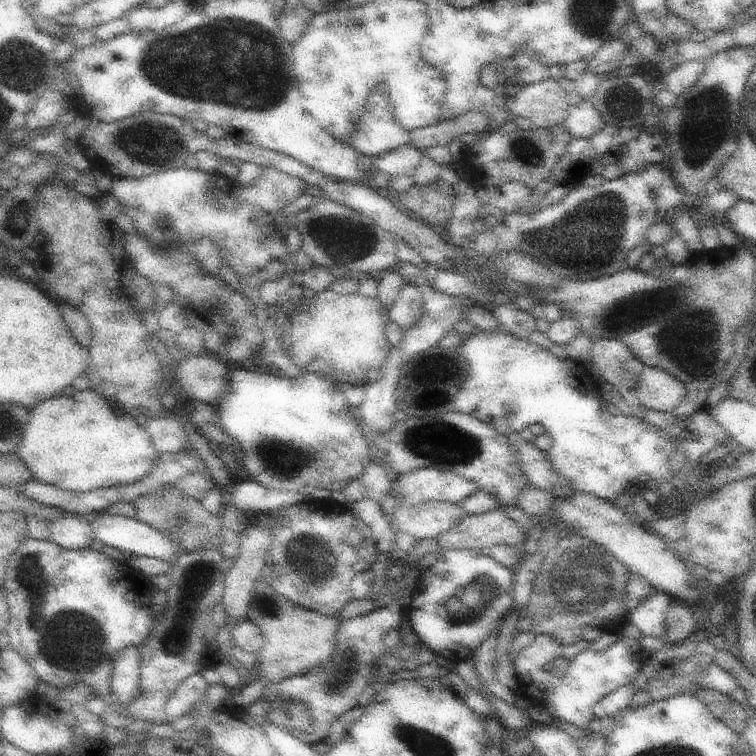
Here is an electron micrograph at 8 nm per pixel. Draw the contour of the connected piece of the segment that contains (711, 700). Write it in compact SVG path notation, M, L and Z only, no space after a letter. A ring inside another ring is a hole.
M703 688L699 692L699 700L707 706L707 710L721 722L725 722L731 730L737 732L737 736L743 732L747 716L745 708L739 706L739 702L723 692L717 692L715 688Z

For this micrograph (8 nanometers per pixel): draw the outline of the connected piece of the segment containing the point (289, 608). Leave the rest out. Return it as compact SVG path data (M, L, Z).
M259 580L253 588L249 622L253 622L265 638L263 648L257 654L257 666L259 666L259 676L267 680L267 686L281 684L283 680L293 676L305 676L311 668L329 664L339 632L339 622L335 618L311 612L303 606L285 600L281 594L277 594L271 588L271 584L263 580Z

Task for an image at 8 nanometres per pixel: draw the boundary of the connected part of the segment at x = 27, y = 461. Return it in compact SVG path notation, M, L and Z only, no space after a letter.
M93 390L73 392L71 396L55 396L37 404L25 422L15 456L31 472L33 480L57 486L67 492L91 492L99 488L117 488L143 480L153 472L159 456L149 434L135 424L133 418L119 418L113 414L111 402Z

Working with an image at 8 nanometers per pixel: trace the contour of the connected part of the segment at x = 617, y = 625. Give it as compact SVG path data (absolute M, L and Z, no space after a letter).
M561 538L545 556L539 576L533 584L533 594L523 614L533 618L531 632L545 634L557 640L561 646L575 644L581 638L581 630L593 626L607 634L621 636L623 624L629 622L627 590L629 568L619 562L611 552L591 544L587 538Z

